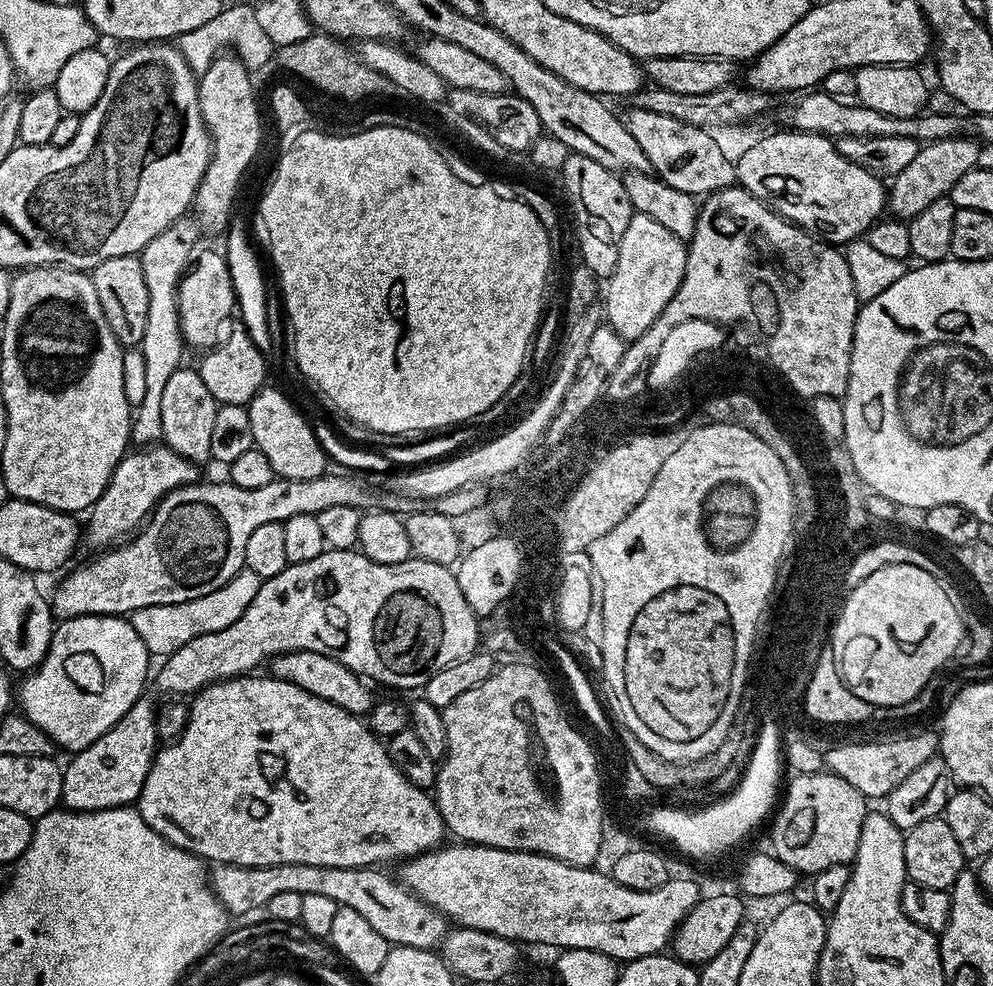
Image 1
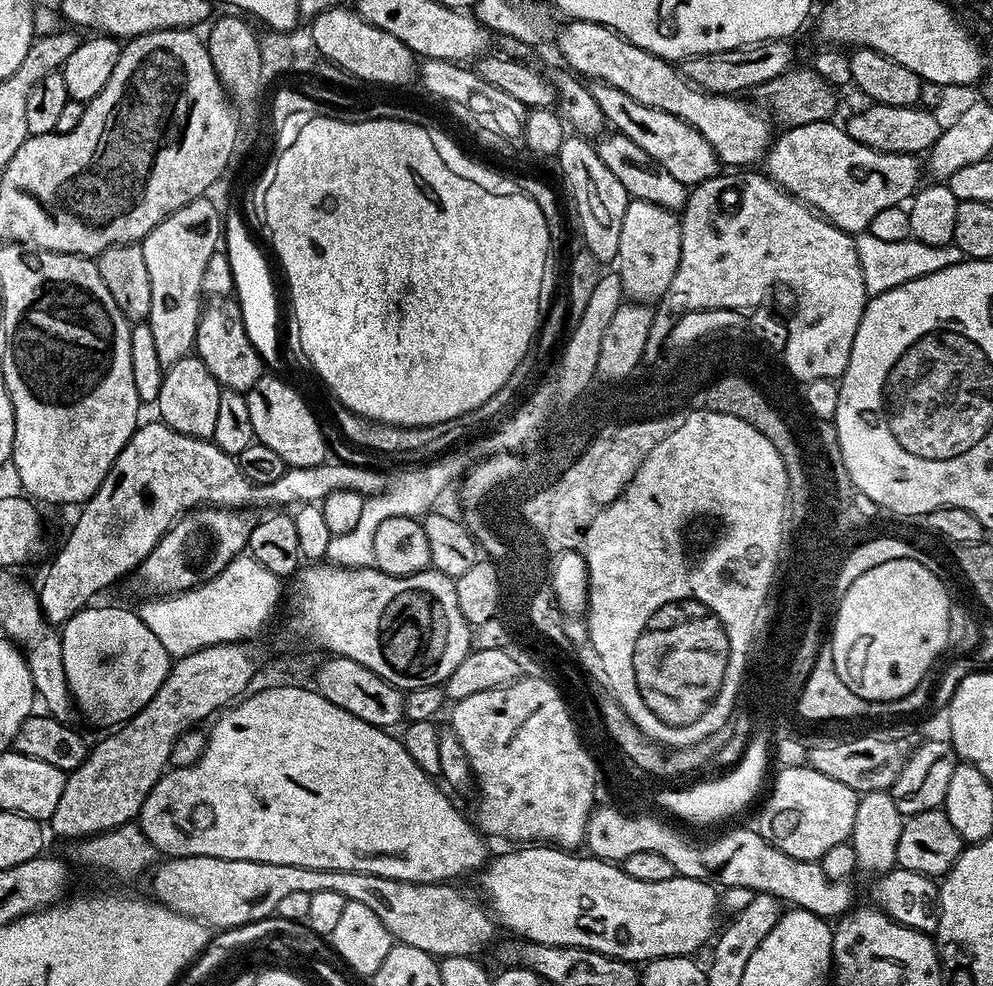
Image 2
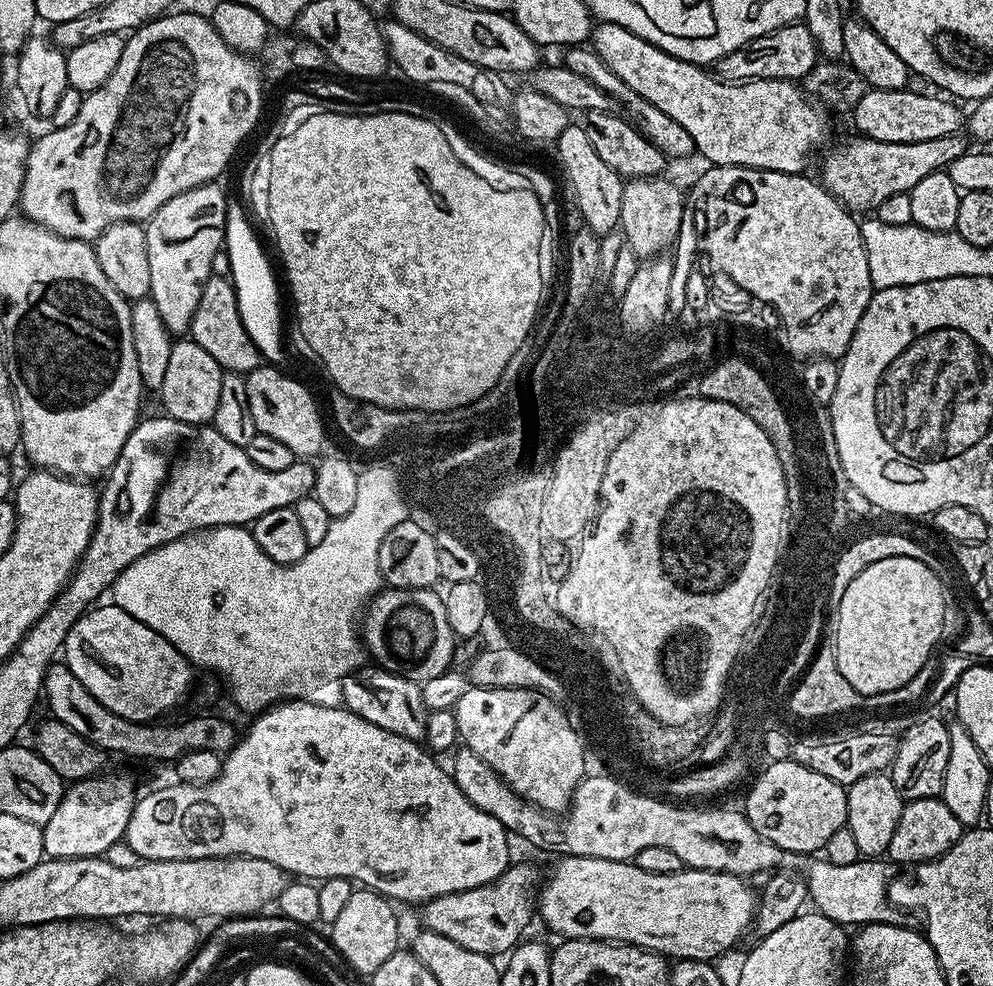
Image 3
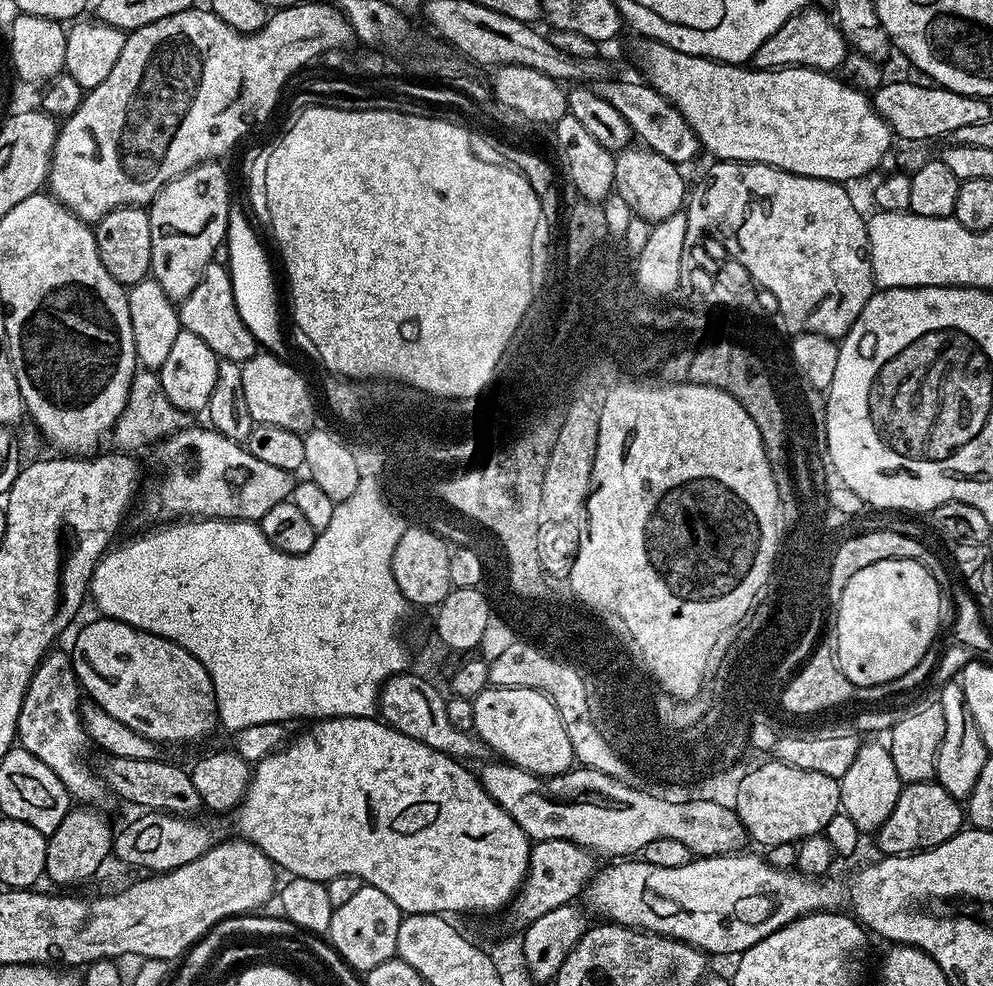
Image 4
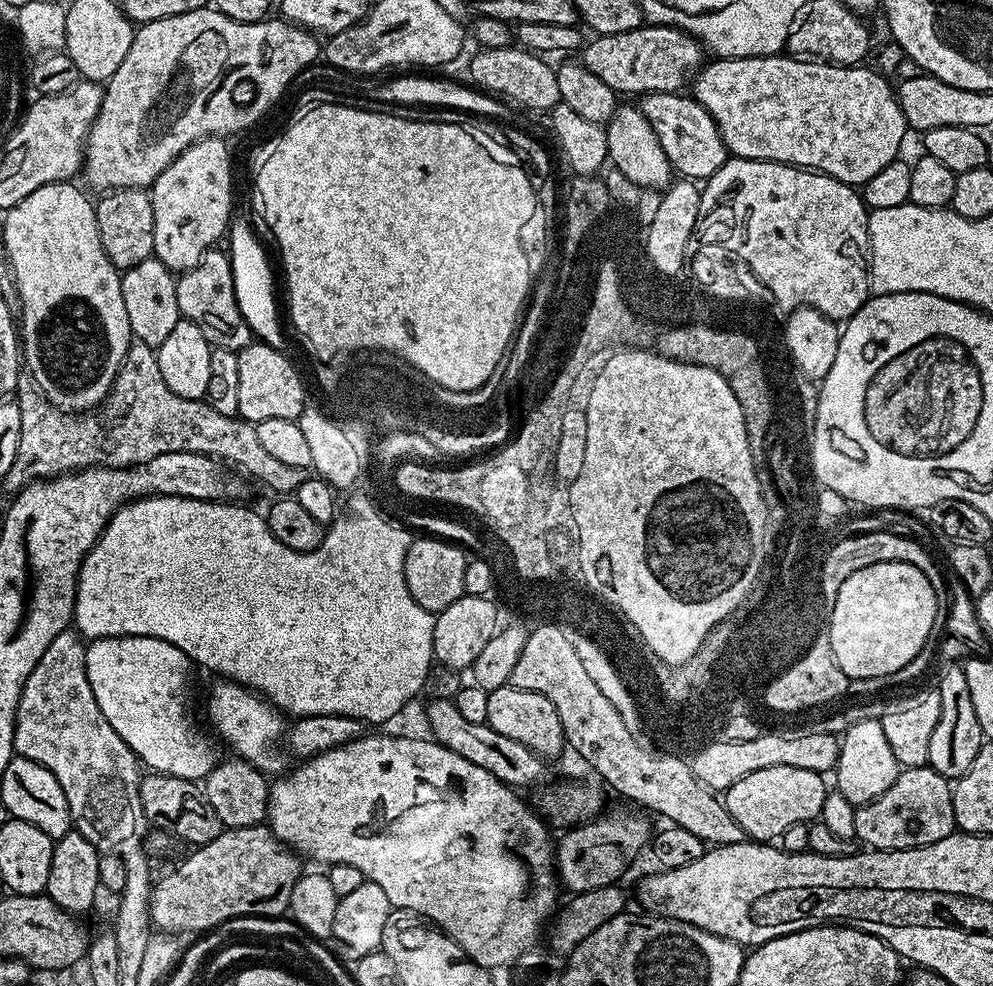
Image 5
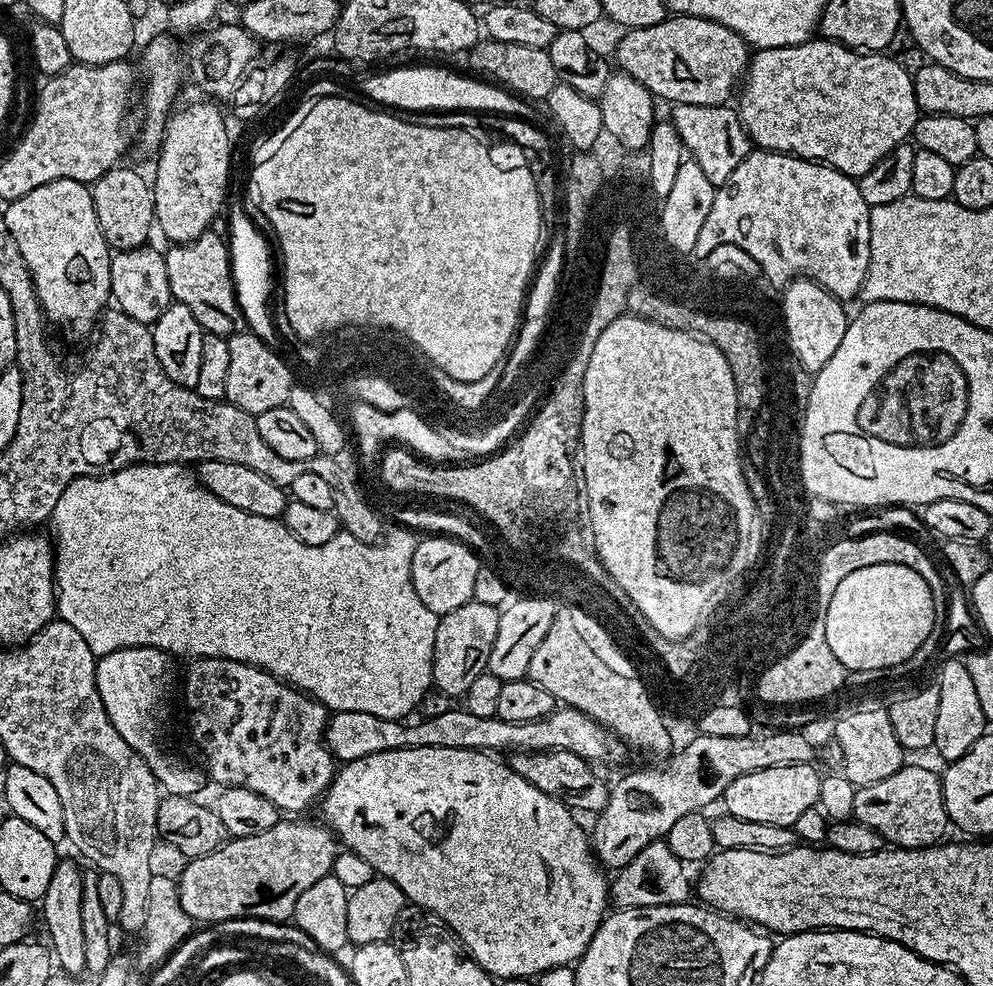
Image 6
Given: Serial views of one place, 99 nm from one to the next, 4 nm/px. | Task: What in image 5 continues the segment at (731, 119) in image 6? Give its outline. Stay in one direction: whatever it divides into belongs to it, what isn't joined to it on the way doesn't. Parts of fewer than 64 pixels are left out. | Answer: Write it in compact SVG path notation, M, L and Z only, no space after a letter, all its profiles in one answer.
M646 92L639 97L638 106L654 134L658 134L658 142L662 142L662 150L666 150L666 158L673 169L681 177L703 182L730 159L730 153L712 115L691 95L684 95L680 92Z

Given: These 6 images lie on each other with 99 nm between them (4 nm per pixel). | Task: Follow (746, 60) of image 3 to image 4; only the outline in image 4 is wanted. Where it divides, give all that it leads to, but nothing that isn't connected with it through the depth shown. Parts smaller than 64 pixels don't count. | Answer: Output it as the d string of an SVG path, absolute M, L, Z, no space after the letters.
M809 6L782 22L782 26L774 30L774 34L770 34L762 46L758 46L750 64L754 68L816 68L832 74L843 67L849 53L848 44L835 19L825 9Z

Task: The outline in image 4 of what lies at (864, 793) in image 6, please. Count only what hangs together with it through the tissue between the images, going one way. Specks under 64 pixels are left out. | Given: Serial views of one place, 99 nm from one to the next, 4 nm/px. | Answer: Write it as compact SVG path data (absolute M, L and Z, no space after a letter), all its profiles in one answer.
M931 779L901 787L898 802L894 802L894 810L890 810L890 818L886 818L882 827L876 829L874 839L884 856L908 856L911 852L928 852L934 846L942 846L942 842L954 838L954 834L962 831L965 824L966 812L961 801L955 800L941 784L937 784L935 779Z

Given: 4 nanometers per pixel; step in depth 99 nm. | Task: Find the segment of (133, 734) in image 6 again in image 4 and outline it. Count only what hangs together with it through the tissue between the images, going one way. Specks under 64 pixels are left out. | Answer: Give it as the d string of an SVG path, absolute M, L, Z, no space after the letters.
M95 619L77 634L70 655L81 689L95 704L102 706L106 714L118 718L118 722L130 726L130 730L138 730L138 734L150 738L158 746L192 744L195 740L206 739L218 728L216 691L210 674L206 674L206 666L202 666L194 654L166 638L143 632L121 620Z

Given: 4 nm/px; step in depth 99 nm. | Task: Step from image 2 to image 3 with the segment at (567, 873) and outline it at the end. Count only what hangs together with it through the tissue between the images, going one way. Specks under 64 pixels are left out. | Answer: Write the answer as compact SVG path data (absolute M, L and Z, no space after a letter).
M566 856L555 861L552 873L548 876L548 881L543 881L538 892L538 916L545 920L554 931L557 937L570 940L607 940L618 944L633 944L639 948L649 948L652 952L658 952L665 958L675 958L676 960L706 960L715 961L715 956L720 956L723 952L728 952L744 936L744 931L753 927L753 920L756 918L758 896L752 893L752 888L747 879L726 874L725 872L707 872L697 868L685 868L678 874L649 874L642 870L634 862L626 860L607 860L606 858L586 858L585 856Z

